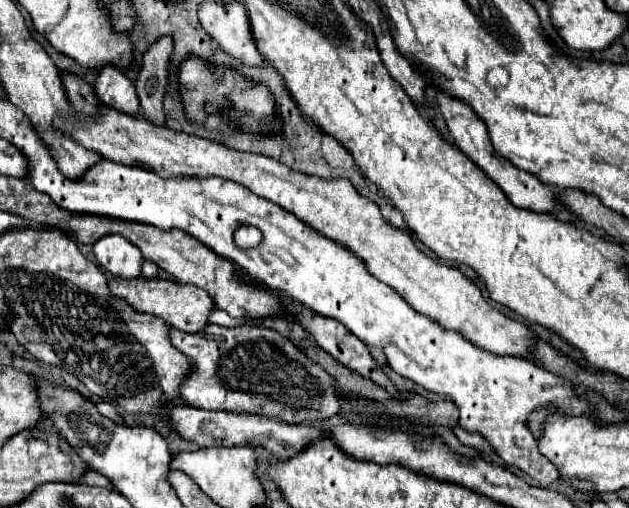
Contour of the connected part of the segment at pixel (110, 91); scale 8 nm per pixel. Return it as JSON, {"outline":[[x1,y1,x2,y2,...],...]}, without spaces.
{"outline":[[111,65,103,67,93,89,107,107,123,111,125,115,139,115,139,97,135,93,135,83,119,69]]}

